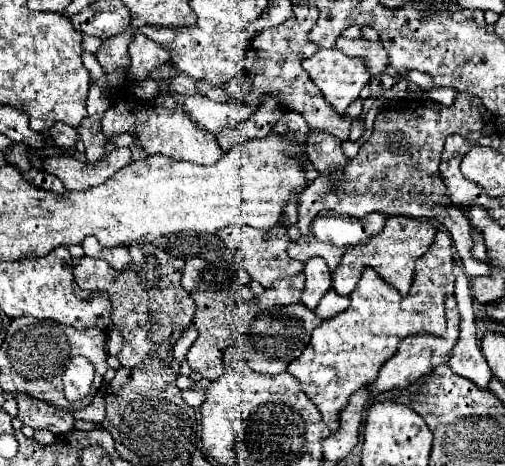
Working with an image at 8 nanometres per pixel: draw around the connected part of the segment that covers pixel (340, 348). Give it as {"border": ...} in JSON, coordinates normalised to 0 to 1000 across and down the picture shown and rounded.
{"border":[[[865,496],[846,543],[826,556],[818,612],[806,633],[794,633],[778,612],[758,603],[739,573],[723,573],[703,624],[691,633],[691,663],[644,685],[620,710],[600,762],[568,788],[568,796],[596,818],[596,835],[636,878],[640,903],[648,903],[655,925],[671,916],[671,886],[683,878],[691,852],[719,826],[743,818],[754,783],[786,758],[802,723],[826,715],[877,719],[881,642],[897,629],[901,607],[893,526],[889,500]]]}

